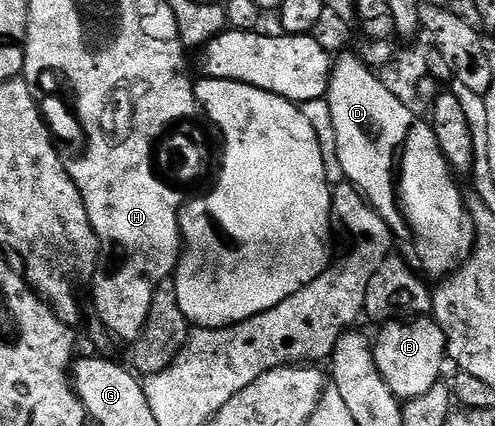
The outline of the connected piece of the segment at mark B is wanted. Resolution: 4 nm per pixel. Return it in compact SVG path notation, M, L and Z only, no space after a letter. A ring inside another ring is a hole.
M403 319L381 326L382 334L373 342L380 375L403 402L416 399L443 380L442 364L447 364L446 333L433 319Z

